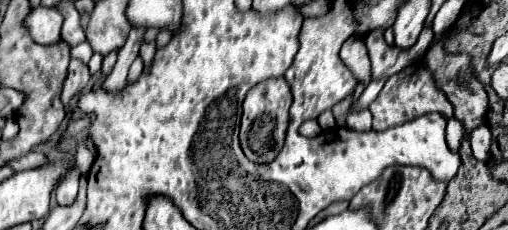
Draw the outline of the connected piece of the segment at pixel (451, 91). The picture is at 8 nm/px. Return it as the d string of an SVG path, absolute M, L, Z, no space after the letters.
M439 40L427 50L425 66L431 70L439 90L443 90L447 100L453 104L453 118L461 120L467 130L481 126L483 116L487 112L487 92L483 90L483 86L471 74L471 58L465 56L465 54L447 54L445 48L443 48L443 40Z

